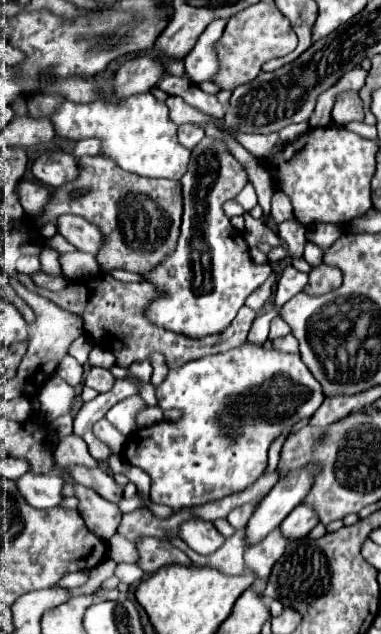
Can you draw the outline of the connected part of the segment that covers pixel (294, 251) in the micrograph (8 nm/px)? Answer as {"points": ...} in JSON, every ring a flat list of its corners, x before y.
{"points":[[288,219,288,221,280,223,278,229,282,229,282,231,280,231,280,237,282,237,282,241,288,245,288,251,284,251,284,249,280,247,280,255,282,255,282,257,286,257,286,255,290,255,290,257,300,257,302,251,304,251,304,245,306,245,306,237,304,237,304,231,302,231,304,225,302,225,298,219]]}

